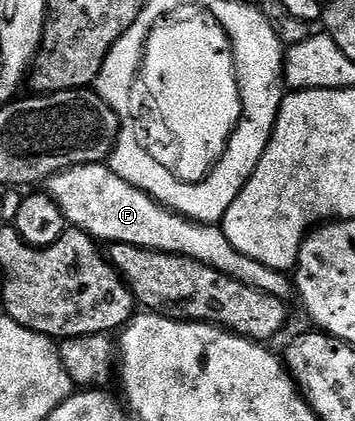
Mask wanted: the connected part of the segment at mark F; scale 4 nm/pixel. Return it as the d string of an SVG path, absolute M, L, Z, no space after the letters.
M105 163L78 165L57 173L46 182L45 192L61 207L72 228L87 233L96 242L107 245L137 246L139 249L157 250L159 253L177 254L195 262L205 263L215 271L229 275L233 280L253 290L273 295L284 301L293 295L290 276L282 270L265 267L257 260L237 252L220 226L202 225L190 221L141 192L121 179Z

